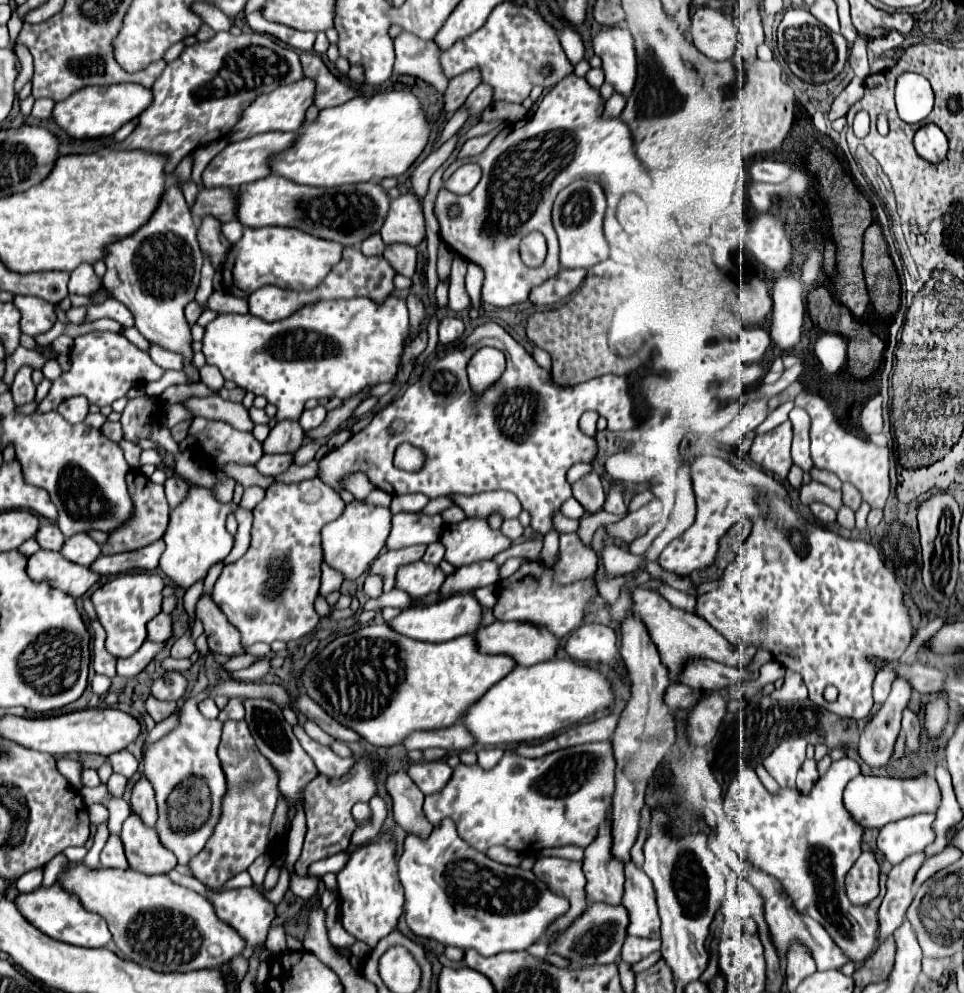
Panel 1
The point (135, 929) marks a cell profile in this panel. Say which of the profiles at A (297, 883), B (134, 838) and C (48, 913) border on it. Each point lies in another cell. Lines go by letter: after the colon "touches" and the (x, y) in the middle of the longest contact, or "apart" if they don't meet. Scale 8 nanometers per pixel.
A: apart
B: touches (146, 873)
C: touches (88, 909)

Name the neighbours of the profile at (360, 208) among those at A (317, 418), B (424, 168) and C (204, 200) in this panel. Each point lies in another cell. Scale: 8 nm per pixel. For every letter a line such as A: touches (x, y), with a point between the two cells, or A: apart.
A: apart
B: apart
C: touches (238, 203)

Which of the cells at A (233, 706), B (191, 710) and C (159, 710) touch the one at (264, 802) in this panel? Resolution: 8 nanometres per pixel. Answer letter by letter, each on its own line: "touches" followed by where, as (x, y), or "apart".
A: touches (233, 720)
B: touches (222, 795)
C: apart

